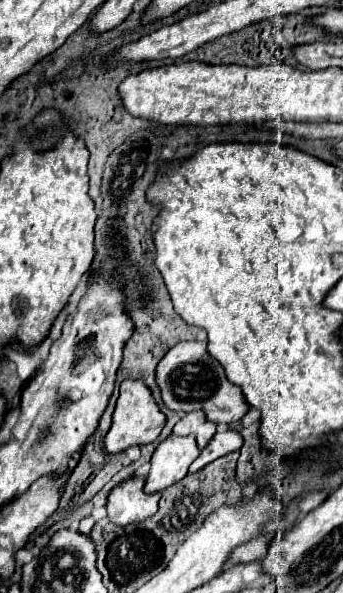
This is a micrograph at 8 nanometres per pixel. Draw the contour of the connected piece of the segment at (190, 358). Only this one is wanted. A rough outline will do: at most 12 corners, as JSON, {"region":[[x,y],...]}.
{"region":[[178,342],[156,368],[162,402],[216,424],[248,412],[206,342]]}

